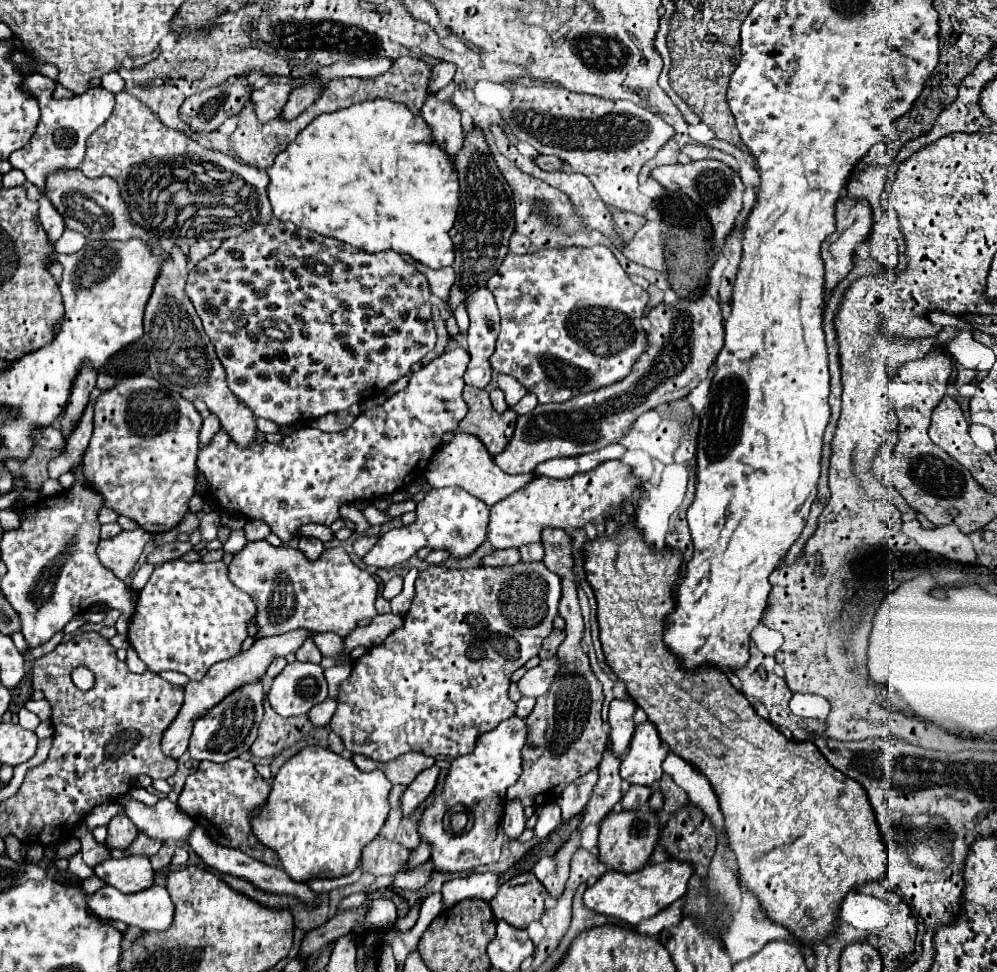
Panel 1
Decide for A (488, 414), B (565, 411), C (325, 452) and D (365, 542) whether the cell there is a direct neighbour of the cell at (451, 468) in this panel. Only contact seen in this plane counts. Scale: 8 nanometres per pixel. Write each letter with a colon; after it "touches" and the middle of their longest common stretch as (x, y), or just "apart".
A: touches (471, 435)
B: touches (508, 473)
C: touches (429, 461)
D: apart

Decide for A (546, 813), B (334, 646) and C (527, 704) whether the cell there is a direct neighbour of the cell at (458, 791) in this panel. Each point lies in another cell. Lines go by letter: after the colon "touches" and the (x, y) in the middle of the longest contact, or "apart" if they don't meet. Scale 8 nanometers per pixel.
A: apart
B: apart
C: touches (520, 717)

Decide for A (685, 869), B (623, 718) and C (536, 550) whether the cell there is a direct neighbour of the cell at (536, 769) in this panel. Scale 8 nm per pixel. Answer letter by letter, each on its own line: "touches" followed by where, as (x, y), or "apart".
A: apart
B: touches (608, 730)
C: touches (543, 550)

